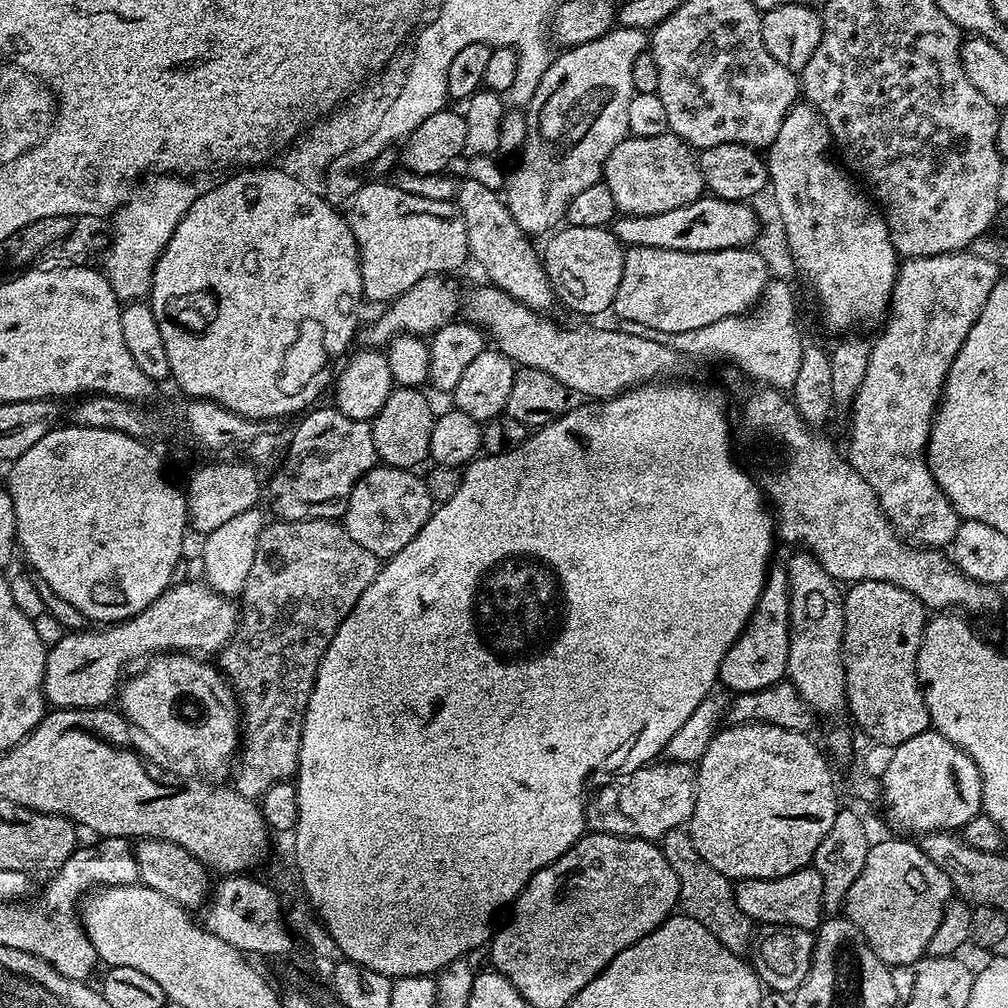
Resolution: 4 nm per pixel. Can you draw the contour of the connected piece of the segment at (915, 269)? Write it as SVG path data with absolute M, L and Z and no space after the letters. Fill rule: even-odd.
M965 250L937 256L913 256L897 267L890 315L883 321L880 337L871 341L866 378L862 378L862 386L858 386L858 394L850 405L852 429L848 432L846 459L866 482L870 482L892 527L917 546L940 550L951 545L962 522L928 469L928 435L932 429L932 413L940 402L950 366L958 350L962 350L970 326L974 326L978 314L982 314L990 290L994 290L996 281L1001 279L1002 272L996 269L993 260Z

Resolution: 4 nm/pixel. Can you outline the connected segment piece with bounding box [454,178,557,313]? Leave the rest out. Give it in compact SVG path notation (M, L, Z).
M464 178L459 181L454 201L466 222L466 242L469 257L488 275L487 283L510 294L518 302L536 312L547 313L551 304L557 303L541 253L531 244L529 233L523 232L514 222L501 193L481 183Z

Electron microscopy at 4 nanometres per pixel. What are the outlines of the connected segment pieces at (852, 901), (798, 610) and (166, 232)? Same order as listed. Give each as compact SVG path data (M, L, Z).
M880 840L871 845L866 854L866 866L862 866L862 874L850 886L850 894L844 899L843 915L847 916L854 926L866 938L870 950L878 954L883 964L903 966L912 964L925 955L930 938L934 938L934 930L938 930L938 922L942 922L944 908L953 899L954 889L950 878L920 849L919 843L908 840Z
M796 550L786 563L790 590L790 650L786 679L817 717L845 715L844 597L841 585L826 574L811 552Z
M156 174L151 178L145 179L139 185L141 188L133 196L131 193L111 217L110 243L106 259L103 261L103 264L105 264L102 264L102 268L108 277L114 294L122 302L140 302L151 293L152 271L156 268L158 258L162 254L164 247L170 242L170 238L174 234L178 222L182 222L186 210L190 210L192 201L198 195L197 189L192 189L184 180L187 179L181 178L176 174Z

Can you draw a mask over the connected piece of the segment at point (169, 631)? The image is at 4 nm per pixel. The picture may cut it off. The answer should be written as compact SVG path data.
M204 582L173 583L131 620L109 623L101 627L104 628L101 632L72 630L51 645L44 667L45 701L56 710L111 705L125 679L124 667L131 660L140 662L161 652L219 653L231 641L237 623L237 605L227 595L216 592Z

